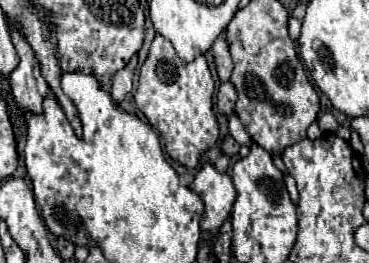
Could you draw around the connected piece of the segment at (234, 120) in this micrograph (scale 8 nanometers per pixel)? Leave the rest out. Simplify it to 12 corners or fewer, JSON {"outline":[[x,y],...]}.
{"outline":[[229,116],[229,132],[239,144],[251,144],[241,120]]}

